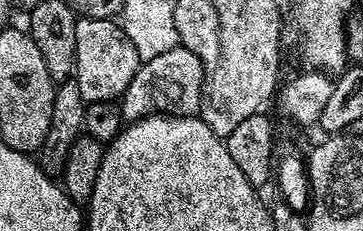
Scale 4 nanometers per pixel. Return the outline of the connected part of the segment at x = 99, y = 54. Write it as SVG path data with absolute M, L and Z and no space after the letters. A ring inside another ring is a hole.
M76 18L75 32L77 49L73 80L84 103L109 103L118 100L125 89L129 89L129 81L133 81L141 62L133 41L129 41L122 26L114 18Z

